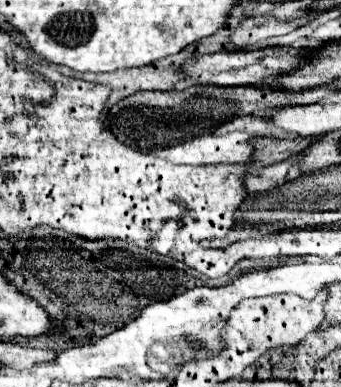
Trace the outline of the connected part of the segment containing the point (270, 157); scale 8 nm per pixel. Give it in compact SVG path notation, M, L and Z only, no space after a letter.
M258 137L254 145L258 147L254 153L254 163L272 165L280 163L292 155L300 155L314 143L316 137L294 137L294 139L272 139L272 137Z

